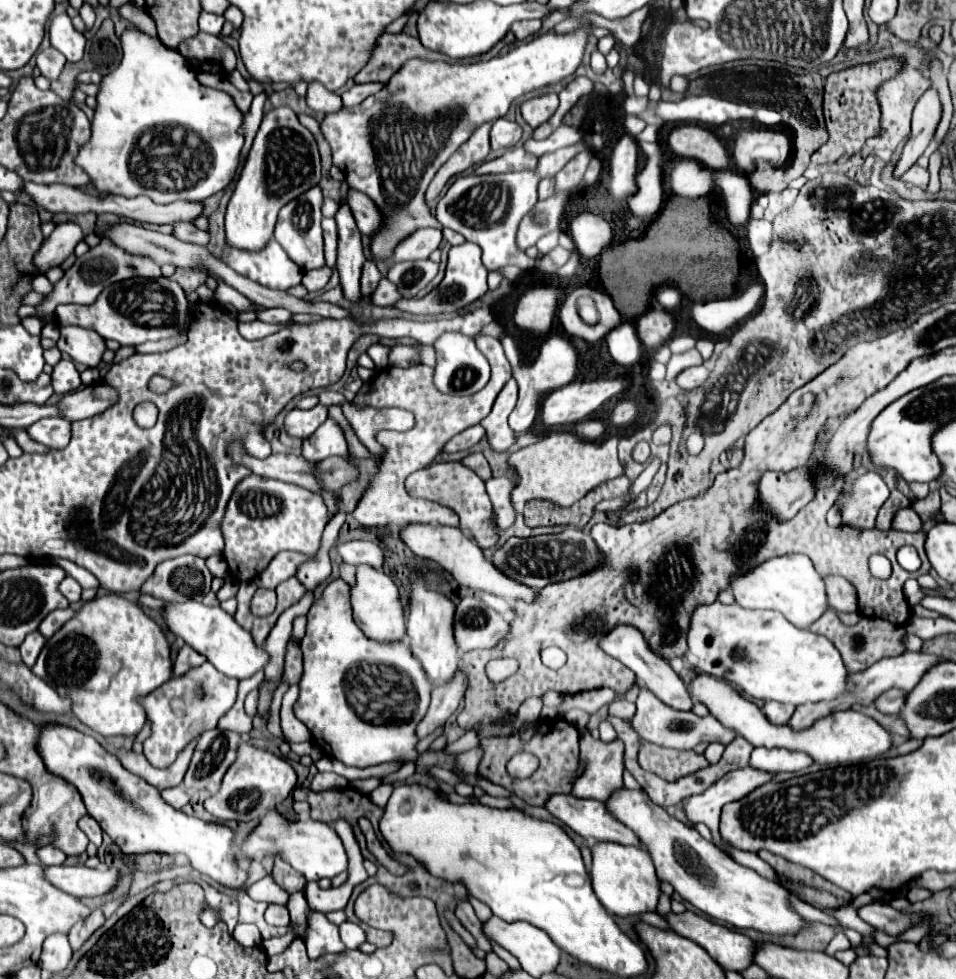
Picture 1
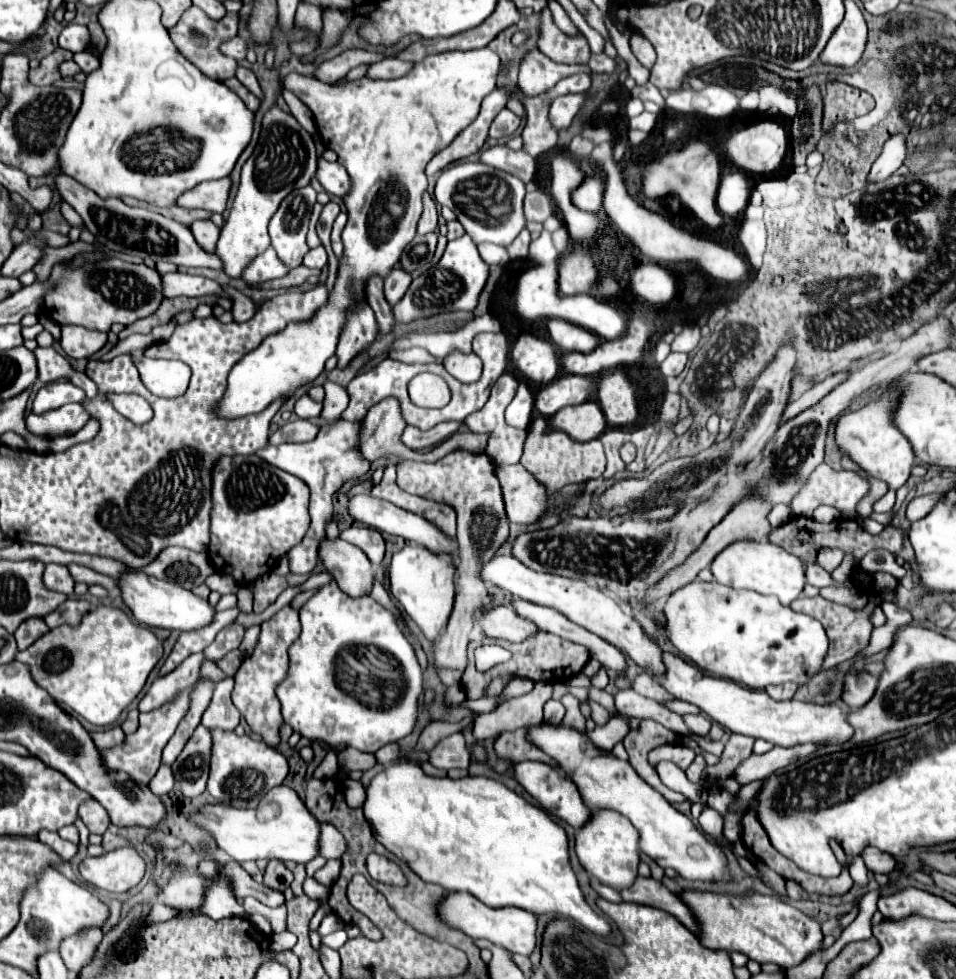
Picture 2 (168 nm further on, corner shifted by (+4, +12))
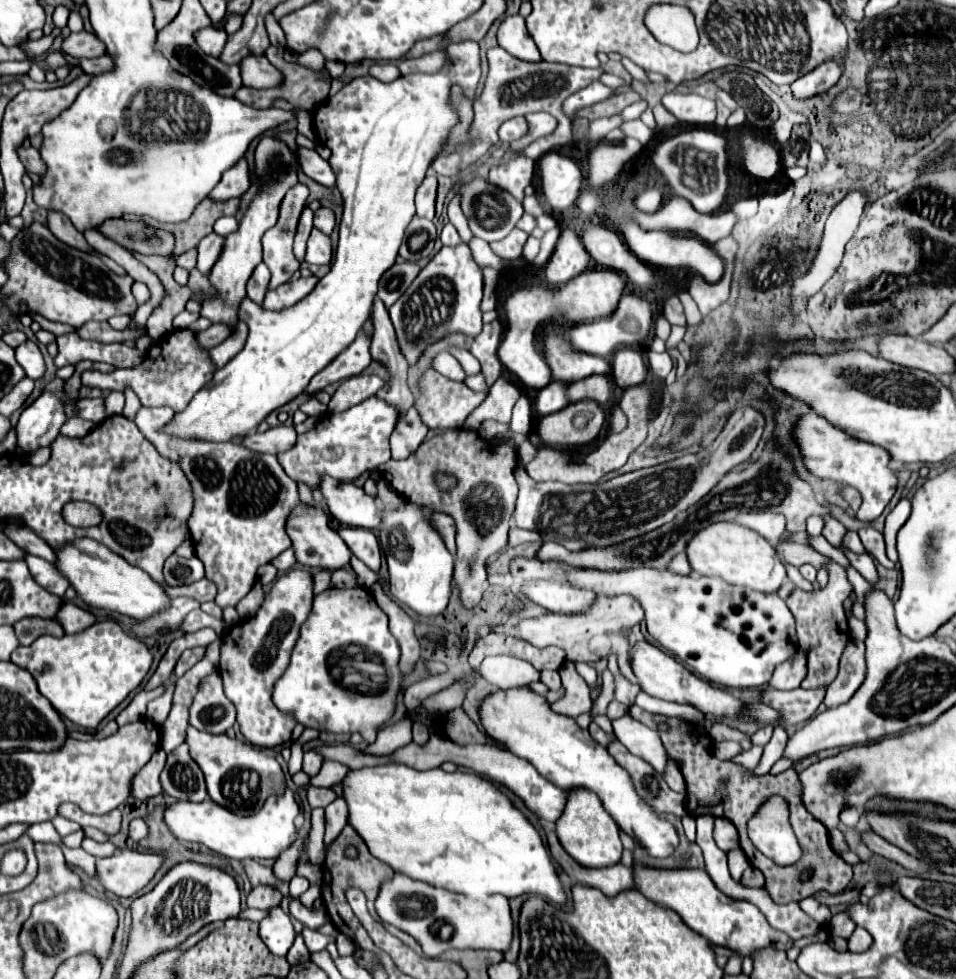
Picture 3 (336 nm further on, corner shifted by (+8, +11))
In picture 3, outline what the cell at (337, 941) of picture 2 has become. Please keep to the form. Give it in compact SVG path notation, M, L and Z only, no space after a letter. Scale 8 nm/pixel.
M304 928L302 930L302 936L304 936L304 942L306 942L306 948L310 952L318 952L318 950L324 950L330 942L334 942L332 936L326 936L326 934L320 934L320 932L314 932L310 928Z

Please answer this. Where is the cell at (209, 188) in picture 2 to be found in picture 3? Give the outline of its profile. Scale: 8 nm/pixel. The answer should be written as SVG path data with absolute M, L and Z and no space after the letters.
M242 158L238 164L232 166L232 170L224 172L220 184L216 184L216 188L208 194L210 200L216 200L216 202L224 202L224 200L230 200L230 198L238 198L242 196L250 186L250 178L248 178L248 164L246 160Z

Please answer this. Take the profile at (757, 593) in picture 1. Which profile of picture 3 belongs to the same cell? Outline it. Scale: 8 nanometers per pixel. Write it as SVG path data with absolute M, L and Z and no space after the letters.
M736 522L728 524L712 524L702 528L688 542L688 560L692 564L692 574L688 576L708 576L708 578L724 578L730 584L748 586L756 592L774 594L782 586L786 578L786 566L782 558L776 554L774 546L764 540L758 532L744 528Z

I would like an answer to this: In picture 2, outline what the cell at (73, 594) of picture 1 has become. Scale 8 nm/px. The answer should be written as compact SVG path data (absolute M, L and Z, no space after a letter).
M50 563L44 569L44 585L52 591L60 591L64 595L72 595L74 593L74 579L68 573L68 569L64 565L56 565Z

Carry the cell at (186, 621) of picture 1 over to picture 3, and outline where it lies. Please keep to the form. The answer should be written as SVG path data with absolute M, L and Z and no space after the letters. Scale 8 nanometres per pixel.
M76 540L76 544L68 544L68 548L56 550L56 554L56 568L60 568L60 572L76 588L78 596L90 606L120 612L136 620L146 620L168 610L172 604L172 598L160 582L156 584L156 580L152 580L144 570L128 564L122 556L104 548L104 544L100 546L94 540Z

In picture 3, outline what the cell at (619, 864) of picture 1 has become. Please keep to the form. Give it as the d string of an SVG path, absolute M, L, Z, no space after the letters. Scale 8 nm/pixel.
M568 792L568 804L564 814L556 820L556 834L564 850L576 858L586 868L608 868L620 862L622 858L622 842L620 842L620 828L608 816L600 798L594 792Z

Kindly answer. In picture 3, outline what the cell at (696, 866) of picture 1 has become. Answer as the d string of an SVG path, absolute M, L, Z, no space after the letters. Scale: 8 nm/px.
M528 688L500 690L488 696L480 708L486 732L492 738L502 740L512 754L534 764L534 768L544 772L544 776L548 776L548 780L562 790L586 788L598 794L602 806L616 820L622 832L636 838L650 856L668 858L674 854L678 846L676 828L656 814L654 808L648 808L648 804L638 796L630 774L608 754L602 744L592 740L590 732L582 730L574 718L552 712L544 696L534 694Z

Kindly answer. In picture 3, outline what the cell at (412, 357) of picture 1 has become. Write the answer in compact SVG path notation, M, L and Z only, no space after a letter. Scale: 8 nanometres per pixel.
M442 352L442 354L434 356L434 360L432 360L432 368L438 370L440 374L444 374L446 378L450 378L450 380L458 380L458 382L462 382L464 376L466 376L464 370L462 370L462 366L460 366L460 362L458 362L452 354L448 354L448 352Z

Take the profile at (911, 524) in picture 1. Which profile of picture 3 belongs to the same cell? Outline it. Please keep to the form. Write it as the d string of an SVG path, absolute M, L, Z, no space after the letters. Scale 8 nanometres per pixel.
M808 414L798 422L796 438L802 448L804 462L814 476L842 482L846 486L856 488L862 494L862 508L868 508L868 522L876 520L884 512L884 508L888 506L888 502L896 492L898 476L888 466L890 456L882 446L862 442L816 414Z

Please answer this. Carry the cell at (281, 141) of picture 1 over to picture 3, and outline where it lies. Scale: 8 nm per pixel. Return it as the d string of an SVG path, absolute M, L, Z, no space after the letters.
M262 136L256 152L254 152L254 178L258 182L258 194L252 198L248 210L244 212L240 226L236 232L228 234L224 240L224 248L220 258L216 260L212 272L210 272L210 282L216 288L216 298L202 302L200 314L206 316L210 322L220 322L224 320L226 324L236 324L236 312L240 300L246 296L246 282L252 274L252 270L262 262L262 236L268 228L272 228L278 220L278 206L284 198L284 194L298 184L298 172L300 172L300 162L296 150L290 150L286 142L282 142L278 136Z

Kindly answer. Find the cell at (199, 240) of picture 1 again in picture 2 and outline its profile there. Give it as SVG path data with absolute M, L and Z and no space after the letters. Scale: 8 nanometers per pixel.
M196 221L192 223L192 235L196 239L196 243L200 243L200 247L204 247L204 251L216 251L216 239L220 237L220 229L212 223L212 221Z

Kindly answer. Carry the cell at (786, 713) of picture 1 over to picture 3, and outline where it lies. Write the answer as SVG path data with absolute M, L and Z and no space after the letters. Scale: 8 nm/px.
M798 652L792 660L780 664L770 680L770 688L774 690L794 690L804 680L804 652Z

